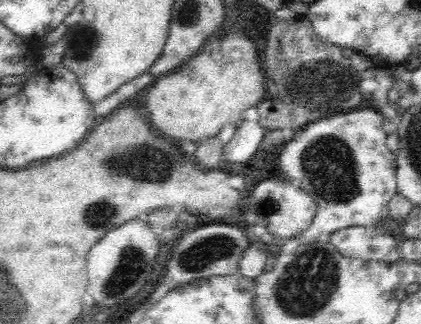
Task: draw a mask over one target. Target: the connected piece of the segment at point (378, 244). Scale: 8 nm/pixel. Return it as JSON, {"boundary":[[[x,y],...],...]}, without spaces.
{"boundary":[[[385,224],[373,229],[350,227],[336,230],[331,234],[330,243],[348,260],[393,264],[401,258],[399,245]]]}

